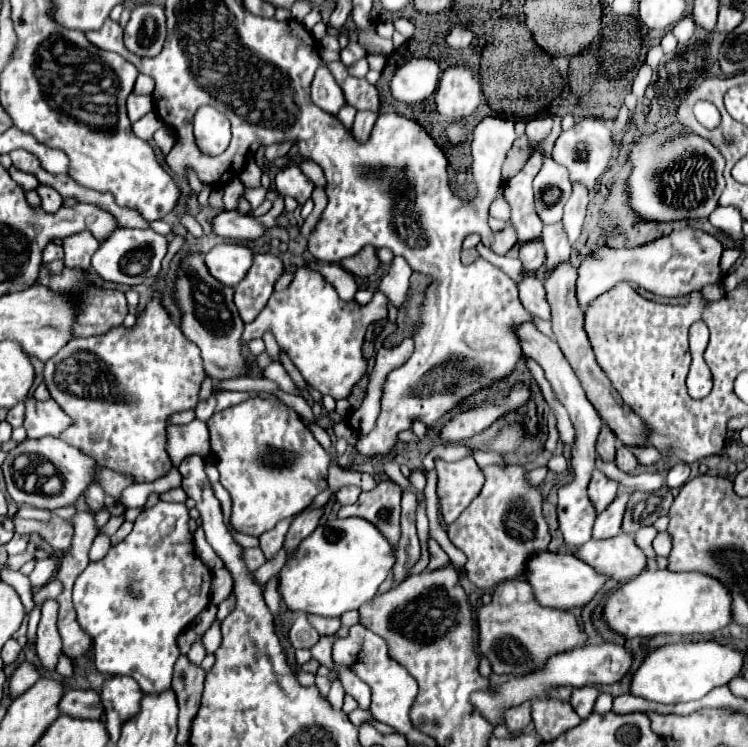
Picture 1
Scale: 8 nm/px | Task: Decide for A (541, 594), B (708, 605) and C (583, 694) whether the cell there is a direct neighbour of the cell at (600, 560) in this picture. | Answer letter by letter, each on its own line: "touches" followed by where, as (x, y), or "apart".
A: touches (588, 564)
B: touches (635, 575)
C: apart

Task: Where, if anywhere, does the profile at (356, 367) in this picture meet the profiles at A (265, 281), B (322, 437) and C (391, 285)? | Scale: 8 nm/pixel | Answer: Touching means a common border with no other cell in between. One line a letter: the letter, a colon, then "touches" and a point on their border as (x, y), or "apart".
A: touches (260, 310)
B: apart
C: touches (385, 294)

